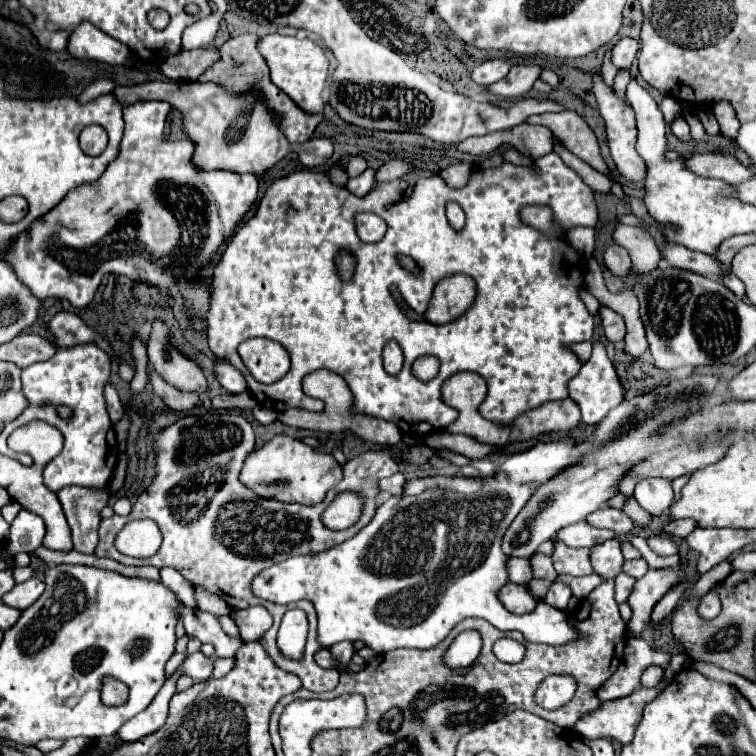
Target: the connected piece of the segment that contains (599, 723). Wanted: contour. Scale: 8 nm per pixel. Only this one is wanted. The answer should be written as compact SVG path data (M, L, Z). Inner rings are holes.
M677 654L669 660L669 668L663 670L663 678L659 682L659 686L653 686L653 688L643 688L639 686L637 692L633 692L633 696L625 696L621 700L607 700L607 702L601 702L601 706L593 712L587 712L577 724L575 724L575 732L581 734L583 738L609 738L609 740L619 740L621 744L627 744L631 742L635 730L637 730L637 724L641 722L641 712L645 708L645 704L649 704L649 700L653 700L655 696L659 696L667 686L669 682L673 682L673 676L685 668L685 662L687 662L687 656L683 654Z

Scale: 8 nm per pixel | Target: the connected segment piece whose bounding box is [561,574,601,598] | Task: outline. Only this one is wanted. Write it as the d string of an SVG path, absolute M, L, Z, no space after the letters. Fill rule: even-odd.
M589 574L589 576L583 576L583 578L561 576L561 580L565 580L569 586L573 586L573 594L577 598L585 598L597 584L601 584L601 576L597 576L597 574Z

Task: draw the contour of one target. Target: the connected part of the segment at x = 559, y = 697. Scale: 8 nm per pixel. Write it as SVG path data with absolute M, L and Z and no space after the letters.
M547 676L539 684L539 688L535 692L535 700L543 708L557 710L557 708L561 708L561 704L567 704L573 698L575 690L577 690L577 686L575 686L573 676Z

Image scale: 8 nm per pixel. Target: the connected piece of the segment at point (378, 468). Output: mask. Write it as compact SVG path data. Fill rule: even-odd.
M203 414L203 416L183 416L179 418L175 424L163 428L155 440L153 440L153 450L157 454L155 458L155 476L153 476L153 482L151 486L137 496L137 502L133 504L133 510L127 514L127 516L111 516L111 518L105 518L101 520L101 526L99 526L99 546L95 550L97 556L107 556L107 558L113 558L121 564L133 564L133 566L157 566L157 568L163 568L163 566L171 566L175 568L179 574L183 574L191 584L203 584L209 592L213 594L219 594L223 596L227 602L237 602L237 608L247 608L247 606L253 606L253 604L261 604L269 610L269 614L273 616L273 626L271 630L263 636L263 646L265 650L269 652L269 656L273 658L273 662L283 668L285 672L293 672L301 678L303 682L303 688L311 690L311 692L329 692L333 690L337 684L339 684L339 674L335 670L325 670L321 666L315 664L313 660L313 654L321 648L319 642L317 642L317 612L315 612L315 606L311 602L297 602L297 606L277 606L277 604L267 604L265 600L253 596L251 592L251 580L255 574L259 574L263 568L267 566L273 566L289 556L313 556L313 554L319 554L319 552L325 552L337 544L341 544L343 540L351 538L355 532L359 532L365 524L369 524L369 520L373 518L375 514L375 498L379 494L379 488L377 488L377 480L385 478L385 476L393 476L399 466L397 466L397 460L395 460L395 452L391 448L383 448L383 450L369 450L365 454L359 454L355 456L353 460L349 460L345 466L343 466L343 472L345 472L345 478L339 482L339 486L335 486L333 490L327 492L327 498L315 506L301 506L301 504L283 504L283 502L277 502L277 500L263 500L263 498L257 498L253 494L253 490L249 490L247 486L243 486L239 482L239 472L241 472L241 466L243 466L243 460L245 456L255 448L255 434L253 434L253 428L251 424L241 416L241 414ZM341 492L357 492L357 496L361 496L365 500L365 506L363 506L363 512L357 520L355 526L349 526L345 530L327 530L323 524L321 524L321 516L325 512L325 508L337 498L337 494ZM137 518L151 518L159 524L159 530L163 534L163 544L161 548L157 550L155 556L151 558L145 558L145 560L139 560L139 558L131 558L131 556L125 556L121 552L117 552L117 548L113 546L113 540L117 536L117 532L131 520L137 520ZM291 608L301 608L307 612L307 618L309 618L309 654L303 654L303 658L299 660L291 660L287 656L281 654L281 650L277 648L277 630L279 630L279 624L281 624L281 616L291 610Z

